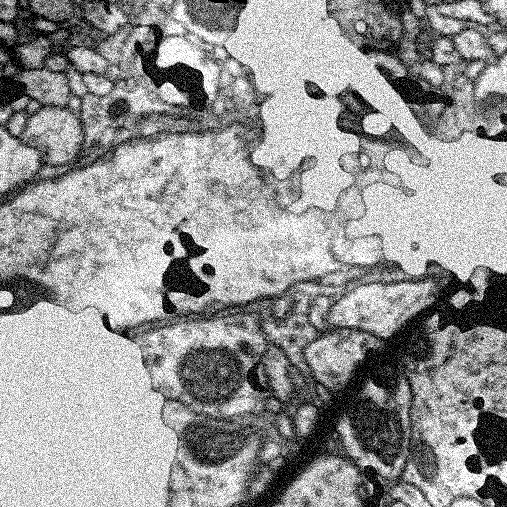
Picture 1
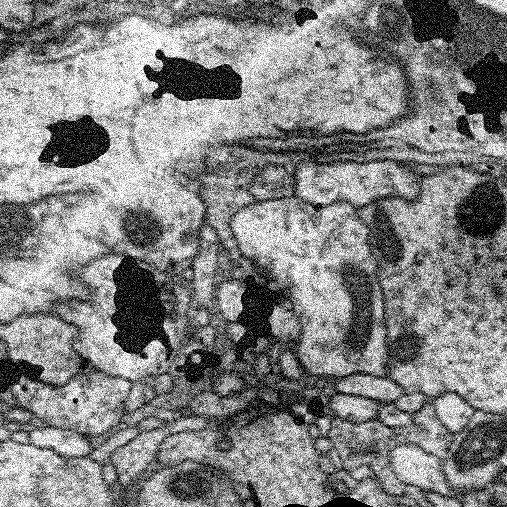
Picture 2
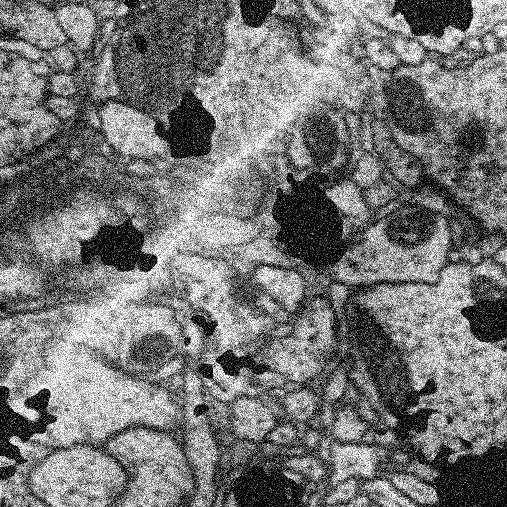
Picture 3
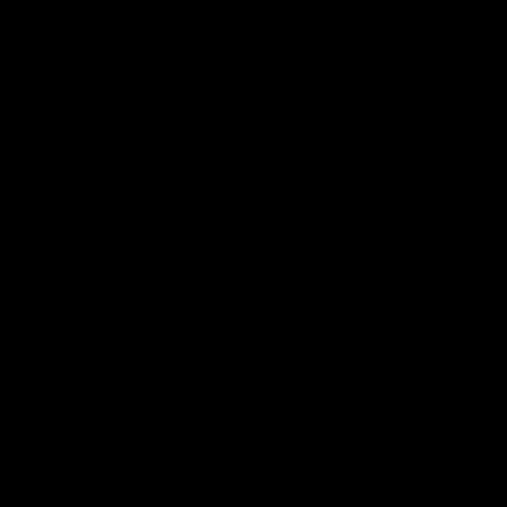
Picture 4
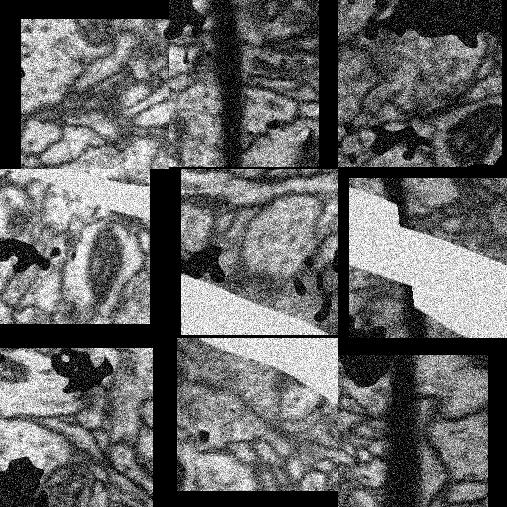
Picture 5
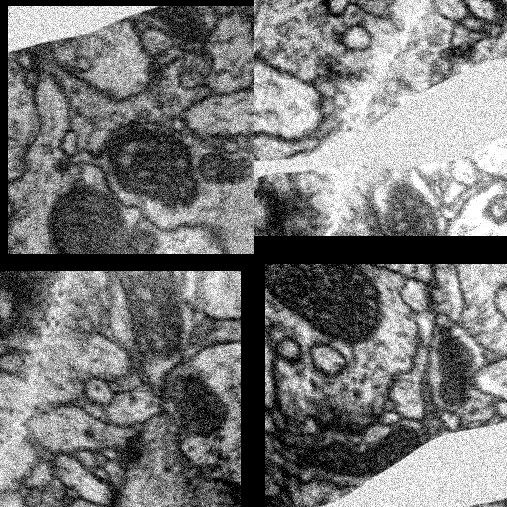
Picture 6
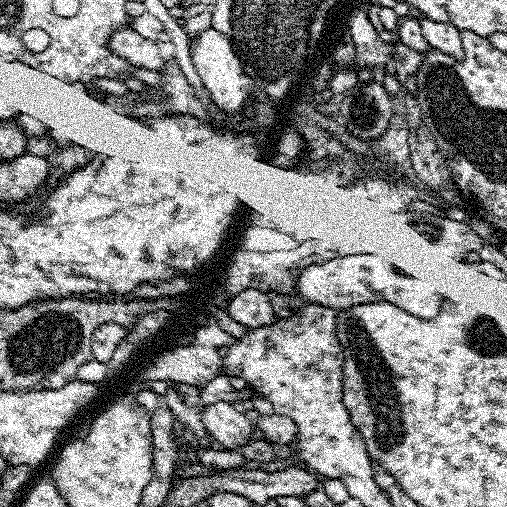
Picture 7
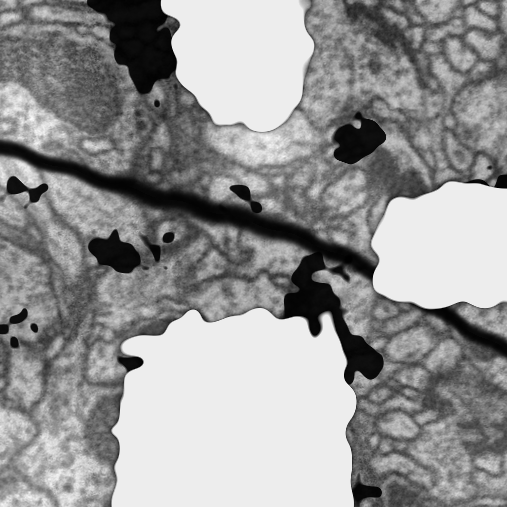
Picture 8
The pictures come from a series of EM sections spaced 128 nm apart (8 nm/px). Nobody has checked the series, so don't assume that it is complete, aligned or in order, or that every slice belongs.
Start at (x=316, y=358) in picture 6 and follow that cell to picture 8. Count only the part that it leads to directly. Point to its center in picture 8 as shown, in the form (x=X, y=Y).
(x=92, y=146)

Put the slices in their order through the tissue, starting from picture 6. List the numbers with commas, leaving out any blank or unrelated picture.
6, 8, 5, 3, 7, 2, 1

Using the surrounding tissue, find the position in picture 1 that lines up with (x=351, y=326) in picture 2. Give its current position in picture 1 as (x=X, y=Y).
(x=387, y=424)

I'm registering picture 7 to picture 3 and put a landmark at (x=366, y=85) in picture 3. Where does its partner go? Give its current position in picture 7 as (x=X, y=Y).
(x=406, y=74)

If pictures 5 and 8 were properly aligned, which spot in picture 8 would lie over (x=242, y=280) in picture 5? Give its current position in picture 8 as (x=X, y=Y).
(x=103, y=208)

